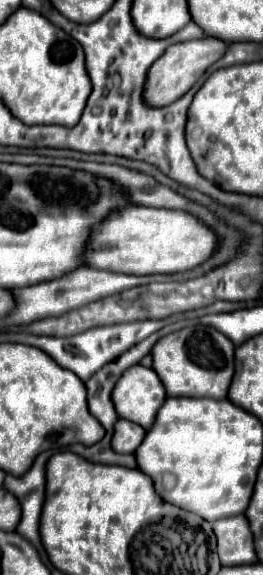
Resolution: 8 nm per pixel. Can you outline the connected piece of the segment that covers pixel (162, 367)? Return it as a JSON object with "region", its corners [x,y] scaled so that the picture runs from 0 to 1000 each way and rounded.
{"region":[[[715,567],[608,588],[578,605],[578,640],[631,675],[631,689],[852,696],[890,654],[890,598],[798,567]]]}

